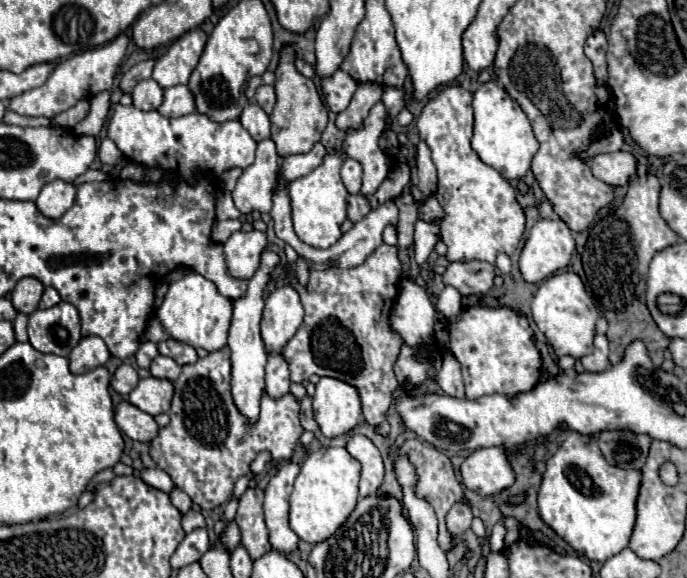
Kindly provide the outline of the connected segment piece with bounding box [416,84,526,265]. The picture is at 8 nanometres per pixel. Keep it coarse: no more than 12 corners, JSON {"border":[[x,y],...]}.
{"border":[[473,94],[418,116],[446,258],[496,265],[524,232],[516,190],[472,150]]}

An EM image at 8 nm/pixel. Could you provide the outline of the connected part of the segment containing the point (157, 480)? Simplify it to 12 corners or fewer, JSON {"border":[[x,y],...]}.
{"border":[[144,468],[142,480],[162,492],[174,488],[170,476],[160,468]]}

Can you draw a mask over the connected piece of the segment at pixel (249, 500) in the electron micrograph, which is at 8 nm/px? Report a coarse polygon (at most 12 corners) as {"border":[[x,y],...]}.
{"border":[[256,484],[238,500],[234,522],[252,560],[270,552],[264,490]]}

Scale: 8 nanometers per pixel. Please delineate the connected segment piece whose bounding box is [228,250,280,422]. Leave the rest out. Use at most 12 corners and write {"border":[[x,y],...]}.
{"border":[[264,250],[234,302],[232,396],[256,422],[268,358],[260,320],[280,256]]}

